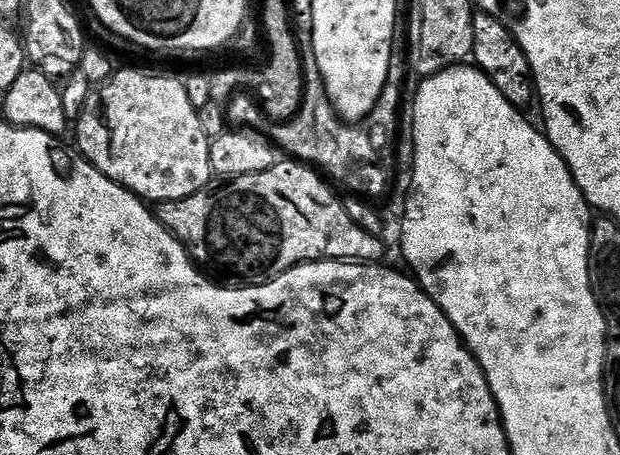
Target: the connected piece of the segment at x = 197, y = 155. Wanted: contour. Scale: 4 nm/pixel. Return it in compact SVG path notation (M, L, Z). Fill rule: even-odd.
M115 70L114 74L97 88L96 94L86 104L82 114L76 120L78 126L78 147L77 154L83 159L87 159L100 173L104 173L104 177L108 177L114 183L121 185L126 191L130 191L133 195L138 196L143 201L149 201L151 204L157 205L167 203L168 201L180 201L184 197L192 197L198 191L205 191L211 186L212 172L210 169L210 138L204 133L204 128L200 126L200 117L198 116L198 108L192 105L192 101L188 101L188 93L186 92L186 84L181 78L173 79L170 75L149 75L146 71L122 71Z

